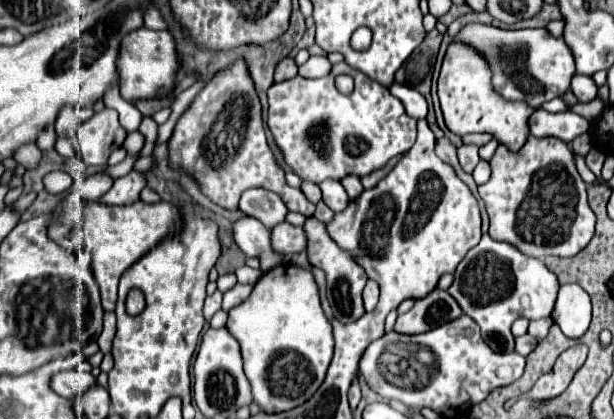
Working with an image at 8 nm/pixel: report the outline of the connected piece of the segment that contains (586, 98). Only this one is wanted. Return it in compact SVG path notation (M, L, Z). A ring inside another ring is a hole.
M575 75L571 81L571 91L581 103L589 103L597 97L597 85L593 77L587 77L587 75Z

